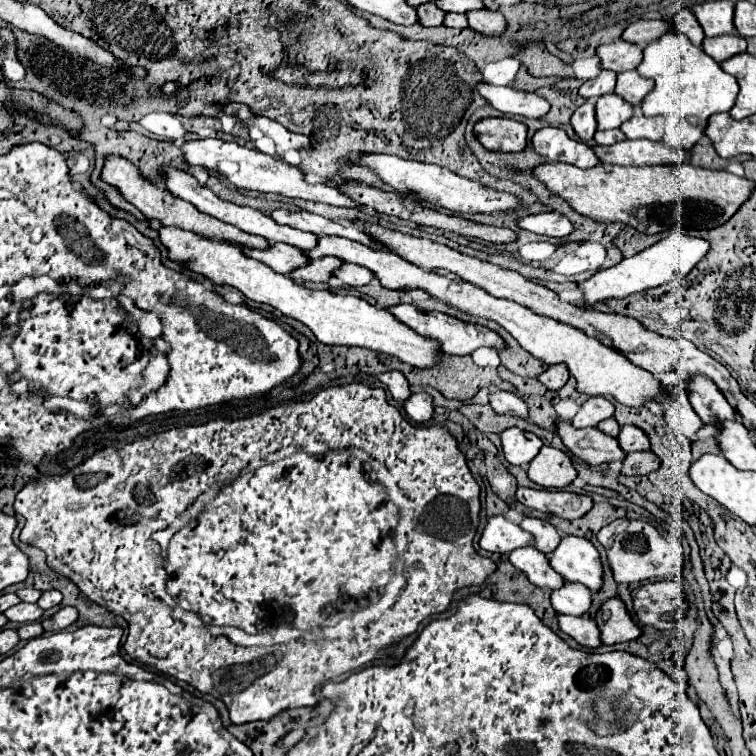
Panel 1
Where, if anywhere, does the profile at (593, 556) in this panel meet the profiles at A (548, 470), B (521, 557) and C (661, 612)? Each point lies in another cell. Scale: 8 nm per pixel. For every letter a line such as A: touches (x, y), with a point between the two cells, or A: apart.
A: apart
B: touches (555, 569)
C: apart

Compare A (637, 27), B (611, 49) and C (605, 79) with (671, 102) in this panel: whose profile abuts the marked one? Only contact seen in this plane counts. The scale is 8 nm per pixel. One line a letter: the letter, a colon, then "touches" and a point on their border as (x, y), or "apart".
A: touches (657, 38)
B: touches (641, 59)
C: apart

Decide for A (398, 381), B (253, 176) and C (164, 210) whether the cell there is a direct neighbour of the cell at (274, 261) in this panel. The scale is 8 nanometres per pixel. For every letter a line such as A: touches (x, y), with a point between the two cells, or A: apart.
A: apart
B: apart
C: touches (255, 247)

